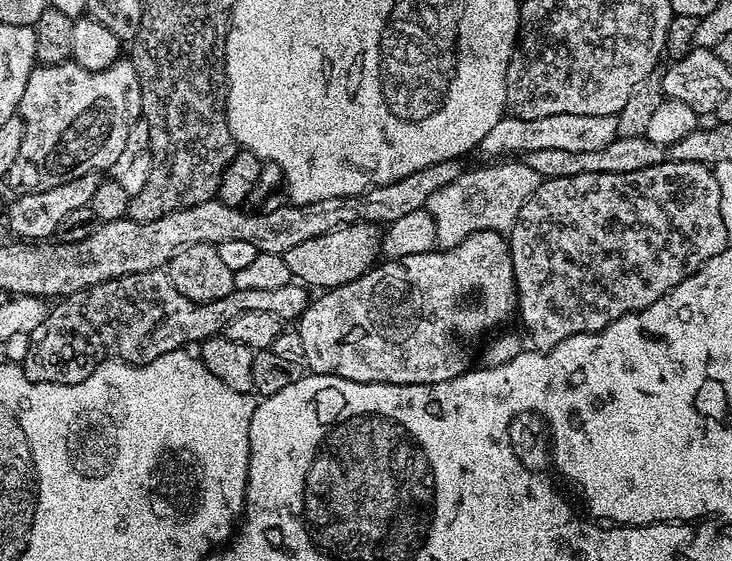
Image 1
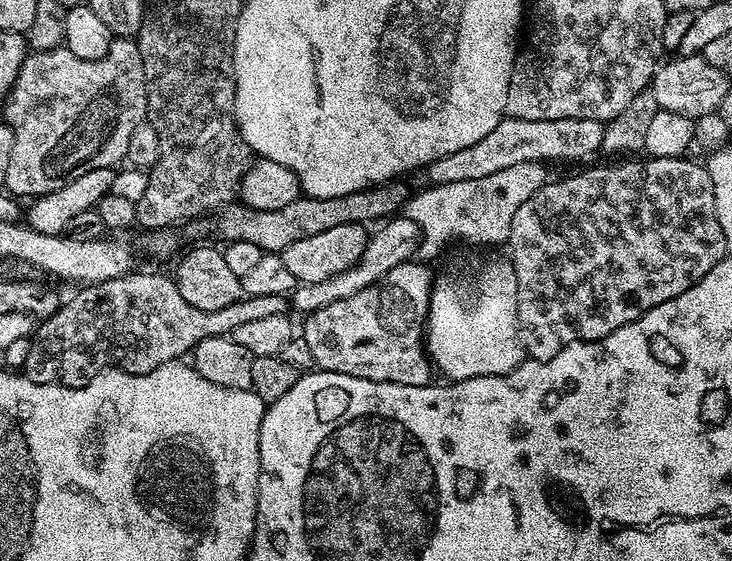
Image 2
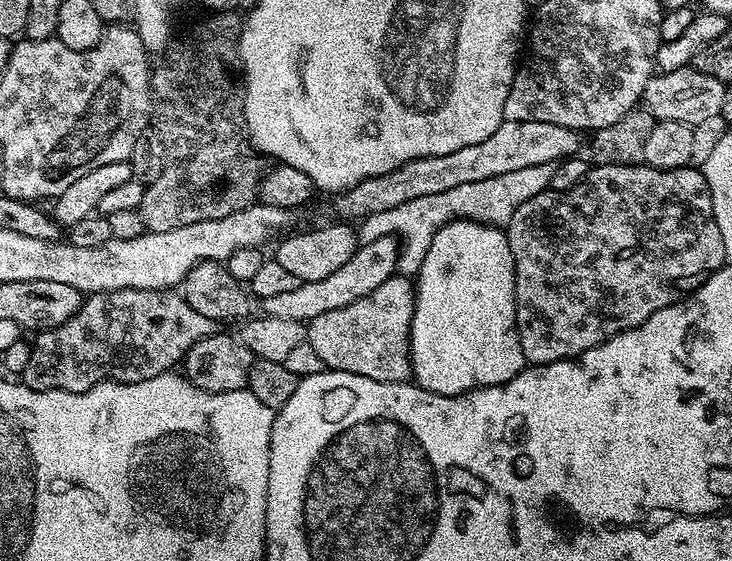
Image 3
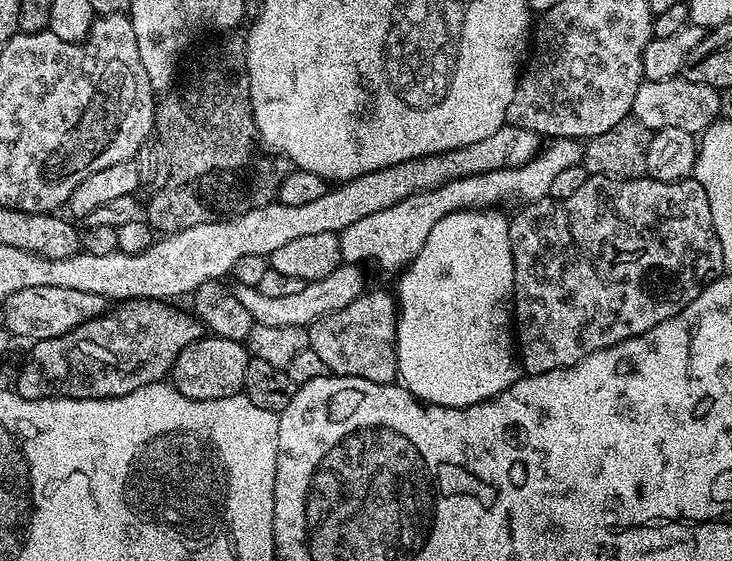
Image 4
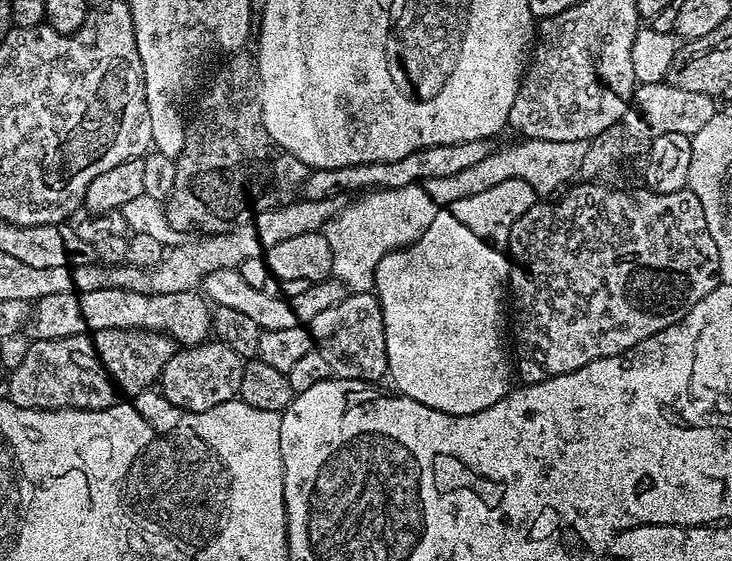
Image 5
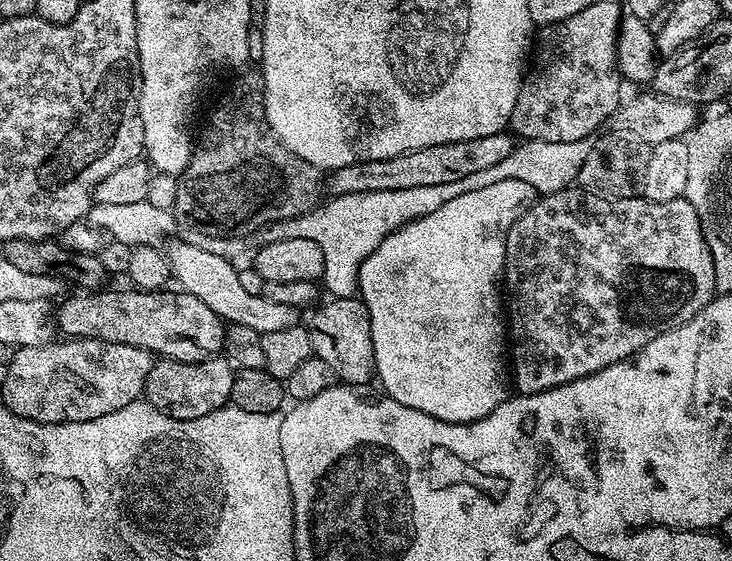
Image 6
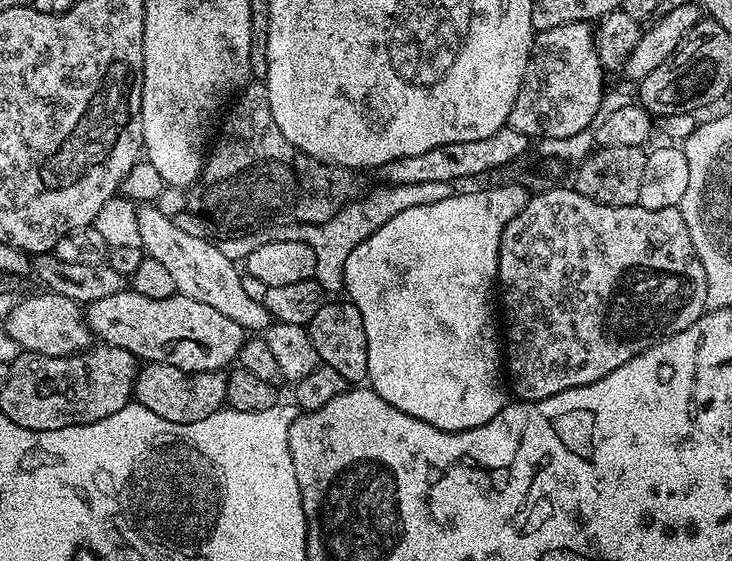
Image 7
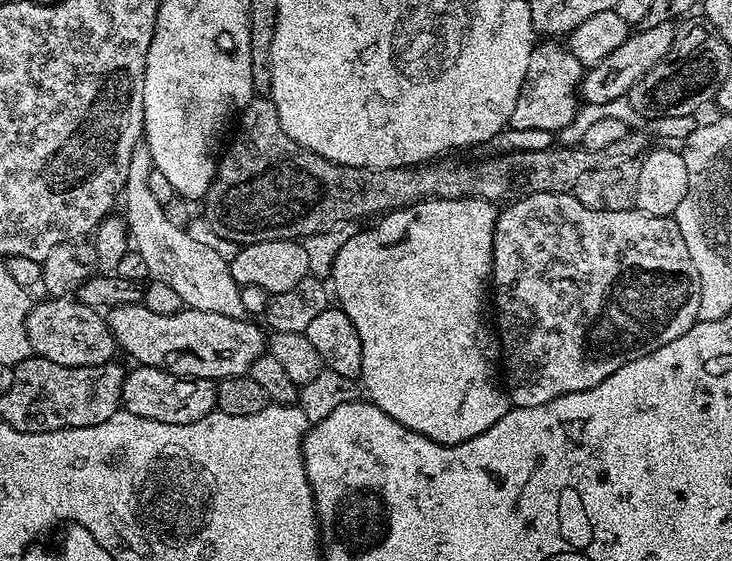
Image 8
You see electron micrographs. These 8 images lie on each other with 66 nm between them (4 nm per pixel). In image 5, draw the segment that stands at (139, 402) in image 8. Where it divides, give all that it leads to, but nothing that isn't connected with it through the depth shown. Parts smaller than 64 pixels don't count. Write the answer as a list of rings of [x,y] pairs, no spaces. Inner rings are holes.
[[[205,342],[181,347],[162,366],[158,391],[174,406],[187,412],[205,412],[222,406],[222,402],[237,399],[242,386],[245,357],[234,354],[230,346],[219,342]]]

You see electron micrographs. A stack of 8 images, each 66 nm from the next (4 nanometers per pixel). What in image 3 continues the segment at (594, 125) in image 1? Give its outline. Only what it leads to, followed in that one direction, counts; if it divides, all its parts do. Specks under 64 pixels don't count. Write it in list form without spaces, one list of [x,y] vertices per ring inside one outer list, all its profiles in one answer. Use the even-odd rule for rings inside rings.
[[[504,120],[483,142],[474,142],[474,146],[466,146],[462,150],[453,150],[450,154],[431,156],[430,158],[414,158],[414,162],[406,162],[398,166],[398,170],[390,170],[390,174],[382,174],[378,178],[366,178],[353,188],[339,193],[332,204],[336,211],[335,219],[340,222],[363,222],[366,217],[382,214],[382,210],[394,210],[402,206],[402,202],[414,202],[414,198],[426,198],[426,194],[442,194],[442,190],[451,190],[454,186],[462,186],[462,182],[482,182],[482,178],[494,178],[498,174],[510,174],[510,170],[523,170],[525,166],[542,166],[556,164],[567,156],[572,156],[580,148],[581,133],[570,126],[554,126],[552,122],[514,122]]]

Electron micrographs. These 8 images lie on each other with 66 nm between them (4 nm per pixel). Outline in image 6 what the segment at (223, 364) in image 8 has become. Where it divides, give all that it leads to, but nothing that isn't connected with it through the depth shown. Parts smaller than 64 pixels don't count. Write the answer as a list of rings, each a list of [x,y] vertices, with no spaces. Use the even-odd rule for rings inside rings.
[[[125,286],[121,292],[108,291],[84,290],[76,294],[80,296],[61,299],[58,304],[59,331],[70,338],[138,346],[165,360],[191,364],[224,352],[225,321],[214,314],[202,298],[194,298],[194,294],[183,290],[142,292],[131,286]]]

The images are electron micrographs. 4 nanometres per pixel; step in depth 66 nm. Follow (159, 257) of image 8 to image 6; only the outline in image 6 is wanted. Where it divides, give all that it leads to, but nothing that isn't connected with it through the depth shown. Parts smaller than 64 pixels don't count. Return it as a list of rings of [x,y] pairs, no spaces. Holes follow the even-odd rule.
[[[184,240],[174,241],[166,248],[166,255],[175,283],[177,280],[180,283],[177,285],[183,291],[194,294],[194,298],[202,298],[202,302],[206,302],[206,306],[210,306],[210,310],[214,310],[214,314],[218,314],[221,320],[228,324],[250,326],[250,330],[263,334],[270,330],[286,330],[301,323],[301,313],[294,306],[274,302],[267,294],[260,293],[259,296],[258,293],[251,292],[240,281],[240,276],[229,257],[214,254],[207,247],[199,248],[196,244],[187,244]]]

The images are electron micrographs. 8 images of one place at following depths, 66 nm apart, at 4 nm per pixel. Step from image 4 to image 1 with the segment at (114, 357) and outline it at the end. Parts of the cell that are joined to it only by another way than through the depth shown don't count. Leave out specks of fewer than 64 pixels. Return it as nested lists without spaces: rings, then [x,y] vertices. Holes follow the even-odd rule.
[[[157,270],[155,272],[139,272],[138,274],[130,274],[129,276],[116,276],[112,280],[103,280],[100,284],[95,284],[89,288],[84,288],[80,292],[75,292],[74,295],[70,297],[61,299],[59,303],[57,303],[60,305],[58,305],[57,308],[55,305],[55,307],[49,311],[46,322],[42,322],[42,326],[38,326],[38,330],[31,332],[28,337],[28,341],[30,342],[30,350],[26,350],[26,358],[22,362],[22,371],[24,376],[26,378],[30,378],[30,382],[34,382],[35,384],[77,384],[78,382],[85,380],[86,377],[88,377],[88,375],[90,375],[90,373],[96,369],[98,357],[101,355],[99,352],[102,351],[103,348],[109,348],[109,350],[112,351],[109,353],[111,353],[113,357],[127,360],[139,366],[147,361],[153,360],[154,358],[158,358],[162,354],[172,352],[175,350],[175,348],[192,346],[188,344],[194,343],[193,345],[195,345],[197,342],[203,342],[207,340],[210,336],[217,335],[218,324],[216,328],[216,320],[221,319],[220,321],[223,321],[229,316],[237,316],[239,312],[253,312],[254,310],[262,310],[262,314],[274,314],[281,322],[288,322],[288,320],[296,322],[299,321],[301,314],[308,309],[309,303],[309,289],[299,282],[293,282],[287,284],[286,286],[278,286],[275,288],[275,290],[244,290],[242,288],[236,288],[228,296],[222,296],[218,300],[210,300],[206,304],[199,304],[197,300],[186,298],[186,294],[182,294],[179,290],[177,290],[176,287],[174,287],[174,285],[170,282],[167,271]]]

